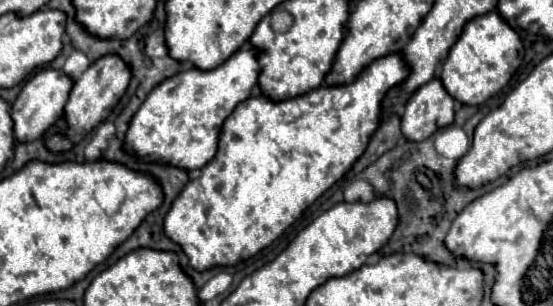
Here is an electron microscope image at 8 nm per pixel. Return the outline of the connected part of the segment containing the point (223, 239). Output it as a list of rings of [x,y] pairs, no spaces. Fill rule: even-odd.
[[[389,54],[385,58],[375,60],[371,66],[367,66],[359,74],[359,78],[355,82],[347,84],[347,86],[329,86],[329,88],[321,86],[321,88],[315,88],[315,90],[311,90],[307,94],[301,94],[297,98],[283,100],[283,102],[273,102],[267,96],[253,96],[253,98],[243,100],[223,122],[223,128],[221,128],[221,134],[219,134],[219,148],[217,148],[215,158],[207,166],[203,166],[201,168],[201,176],[195,178],[195,180],[189,180],[187,186],[181,190],[181,194],[173,200],[171,210],[165,214],[165,222],[163,222],[165,236],[181,246],[183,254],[189,260],[189,266],[193,270],[197,270],[197,272],[203,272],[203,270],[209,270],[209,268],[215,268],[215,266],[235,266],[237,262],[247,260],[247,258],[255,256],[257,252],[261,252],[263,248],[267,248],[275,238],[279,238],[303,214],[305,208],[309,208],[329,186],[333,186],[337,180],[341,180],[343,174],[353,166],[353,162],[363,154],[371,134],[377,130],[383,96],[387,94],[389,88],[393,88],[399,82],[403,82],[407,78],[407,74],[409,74],[409,68],[405,66],[401,54]]]

